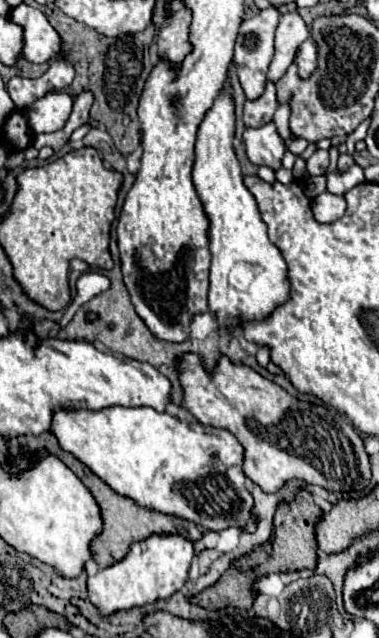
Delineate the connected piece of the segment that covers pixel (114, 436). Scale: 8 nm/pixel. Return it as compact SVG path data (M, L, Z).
M64 407L52 413L50 433L56 435L60 447L80 459L94 475L108 483L116 493L146 505L148 509L158 509L162 513L178 515L182 519L194 521L202 529L222 531L230 525L246 527L254 531L254 517L250 515L252 497L244 487L242 473L242 445L238 439L226 431L212 425L202 425L198 421L182 421L168 413L160 413L152 407L104 407L98 411Z

